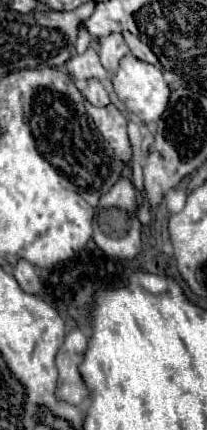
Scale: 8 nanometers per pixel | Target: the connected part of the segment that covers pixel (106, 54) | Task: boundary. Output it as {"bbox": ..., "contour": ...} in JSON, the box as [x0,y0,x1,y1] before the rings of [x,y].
{"bbox":[99,33,129,73],"contour":[[[111,33],[105,39],[99,39],[99,57],[101,57],[101,65],[115,73],[119,69],[119,61],[129,53],[127,43],[123,41],[121,33]]]}

